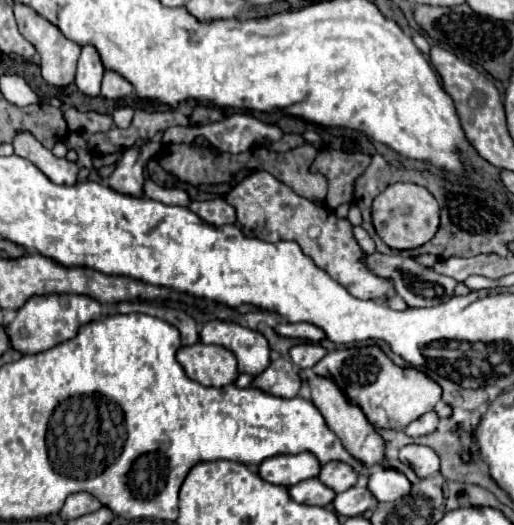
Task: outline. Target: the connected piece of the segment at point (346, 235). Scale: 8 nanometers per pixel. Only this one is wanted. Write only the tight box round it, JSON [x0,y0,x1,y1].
[225,172,393,300]

